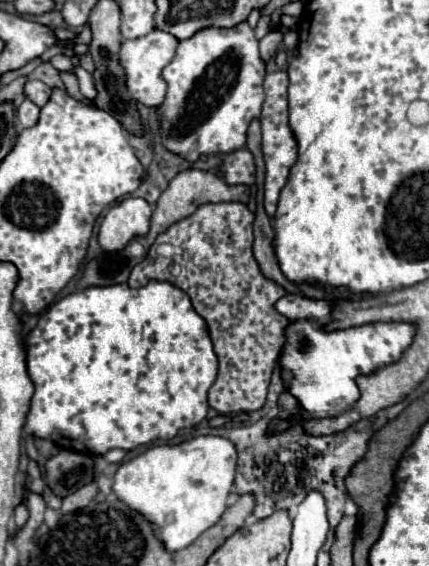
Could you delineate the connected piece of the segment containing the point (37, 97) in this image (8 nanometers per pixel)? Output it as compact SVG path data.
M30 80L30 82L26 82L24 92L26 92L26 96L28 96L36 106L44 106L44 104L50 100L52 88L46 86L46 84L40 82L40 80Z

